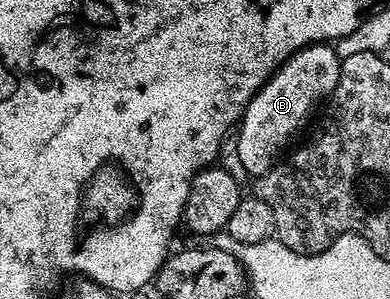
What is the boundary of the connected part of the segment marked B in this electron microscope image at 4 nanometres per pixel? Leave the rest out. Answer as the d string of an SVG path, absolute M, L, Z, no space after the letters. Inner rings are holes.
M331 45L305 46L286 59L279 70L264 83L264 87L252 97L244 110L244 117L238 123L240 135L234 142L238 160L242 160L242 168L246 168L249 176L265 174L276 165L285 153L284 145L291 140L292 133L307 120L308 113L335 90L340 79L341 61Z

